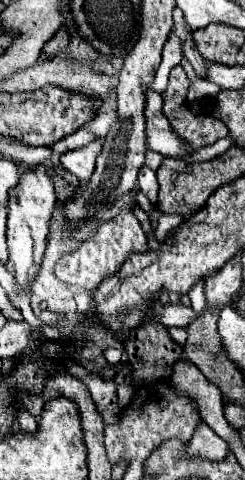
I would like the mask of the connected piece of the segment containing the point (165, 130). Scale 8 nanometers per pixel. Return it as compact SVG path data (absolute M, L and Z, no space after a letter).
M153 90L145 92L145 134L147 146L163 156L185 160L191 152L189 144L179 140L179 136L173 134L173 128L169 128L169 122L161 112L161 94Z

